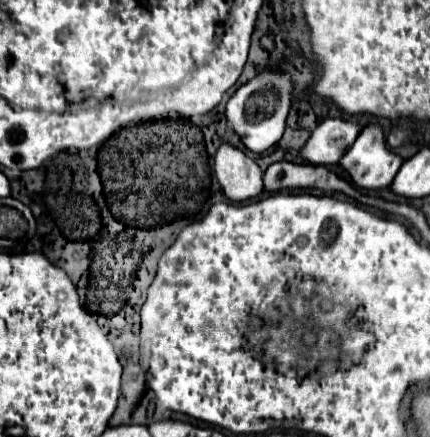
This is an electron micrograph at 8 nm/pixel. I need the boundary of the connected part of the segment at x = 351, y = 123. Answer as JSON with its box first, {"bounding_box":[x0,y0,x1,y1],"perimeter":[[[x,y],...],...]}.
{"bounding_box":[301,118,363,164],"perimeter":[[[327,118],[313,130],[301,150],[301,158],[309,164],[337,164],[355,142],[361,128],[363,126],[351,118]]]}

